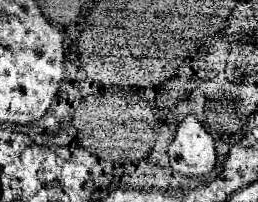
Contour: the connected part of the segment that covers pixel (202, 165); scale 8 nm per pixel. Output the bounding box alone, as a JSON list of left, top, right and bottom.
[168,115,216,177]

